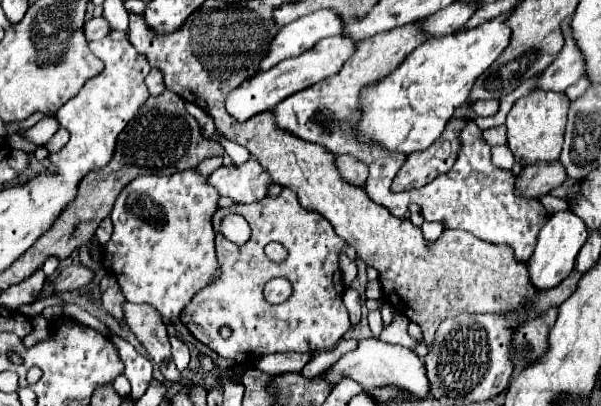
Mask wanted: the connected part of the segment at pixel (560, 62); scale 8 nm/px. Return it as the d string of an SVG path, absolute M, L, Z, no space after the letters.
M571 18L561 22L561 29L565 38L565 47L543 73L539 81L539 89L545 91L565 91L569 85L577 83L583 77L583 55L579 55L579 48L573 38Z

